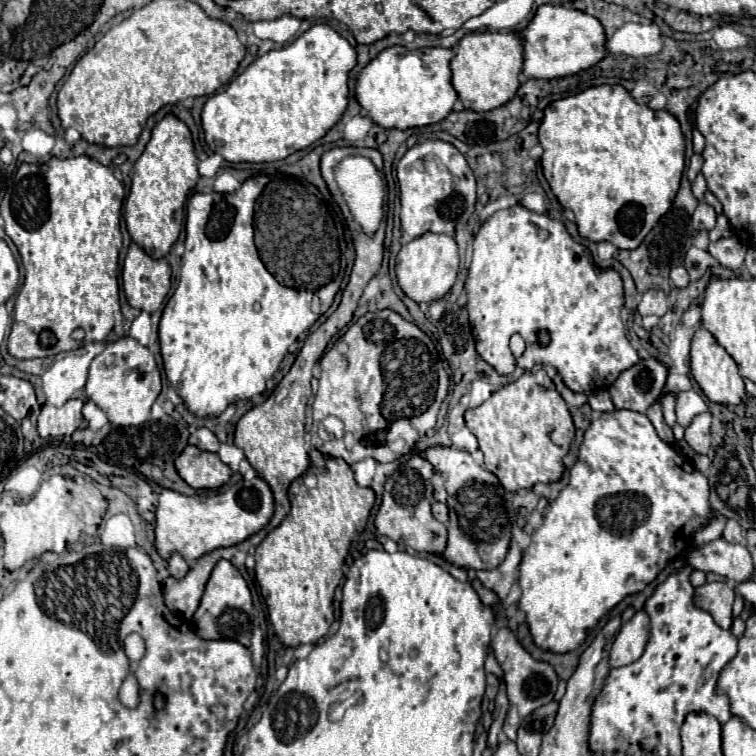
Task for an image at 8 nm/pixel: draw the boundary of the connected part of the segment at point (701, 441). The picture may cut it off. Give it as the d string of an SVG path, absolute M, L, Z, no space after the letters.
M709 412L693 418L693 422L685 428L685 442L697 454L709 454L711 452L711 414Z

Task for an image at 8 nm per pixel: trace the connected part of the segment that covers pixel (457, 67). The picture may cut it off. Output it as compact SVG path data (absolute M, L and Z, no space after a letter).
M471 32L463 36L451 60L451 84L467 110L489 112L509 102L521 86L523 40L513 32Z

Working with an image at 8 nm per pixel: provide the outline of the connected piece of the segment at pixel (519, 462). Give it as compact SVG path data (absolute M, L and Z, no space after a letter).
M545 370L539 372L525 372L519 380L503 386L501 390L493 392L489 400L485 400L481 406L471 408L465 412L465 422L469 430L479 440L479 448L485 454L485 468L495 472L499 476L499 482L505 490L517 492L521 488L531 488L537 482L557 482L565 470L563 458L575 438L575 428L571 414L565 406L565 400L555 390L555 384L545 374Z

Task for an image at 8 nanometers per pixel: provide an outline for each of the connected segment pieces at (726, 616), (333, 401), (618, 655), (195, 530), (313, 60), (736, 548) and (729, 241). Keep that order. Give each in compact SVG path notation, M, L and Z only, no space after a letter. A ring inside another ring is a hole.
M705 582L703 586L695 588L695 596L693 596L695 604L707 610L721 628L731 628L733 598L735 598L735 592L725 582Z
M393 310L367 312L341 336L341 342L347 344L343 354L335 346L321 358L319 390L311 406L311 444L321 454L343 458L347 464L355 464L367 456L373 456L377 462L393 462L407 454L419 436L437 422L437 412L449 386L439 352L427 334ZM329 414L343 420L345 432L355 436L357 444L351 450L345 440L323 442L317 436L317 424Z
M645 610L635 612L635 616L625 622L611 646L609 666L619 668L635 662L649 640L649 614Z
M255 476L253 480L239 480L235 486L231 486L227 492L221 494L213 494L213 496L183 496L175 490L167 490L161 488L157 484L153 484L153 490L157 494L157 520L155 520L155 548L157 554L161 558L169 558L173 552L179 552L183 556L183 560L193 562L199 556L213 552L215 548L225 548L225 546L235 546L243 540L247 540L249 536L253 536L255 532L259 532L271 518L273 514L273 494L267 486L265 480L261 480L259 476Z
M317 24L279 50L253 60L231 84L207 98L201 112L201 126L207 146L227 162L273 162L311 146L337 124L347 108L347 74L355 66L353 46L327 24Z
M723 538L695 548L689 554L687 564L695 570L721 574L737 584L751 580L751 574L755 572L749 550L743 544L729 544Z
M729 236L729 238L721 238L717 242L711 242L709 244L709 254L713 254L721 266L725 268L731 268L731 270L737 270L743 266L743 260L745 260L745 244L737 238L737 236Z

